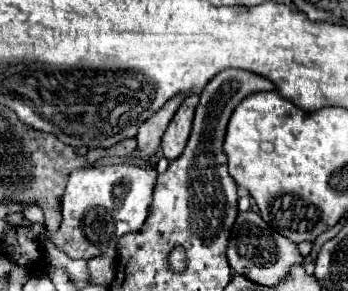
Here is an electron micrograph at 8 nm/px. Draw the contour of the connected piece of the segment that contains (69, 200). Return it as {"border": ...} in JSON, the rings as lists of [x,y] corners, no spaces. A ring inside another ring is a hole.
{"border":[[[134,163],[100,165],[74,171],[64,191],[64,219],[54,235],[56,247],[72,259],[92,259],[98,255],[116,257],[116,241],[126,233],[140,231],[144,225],[156,177],[156,167],[140,167]]]}

